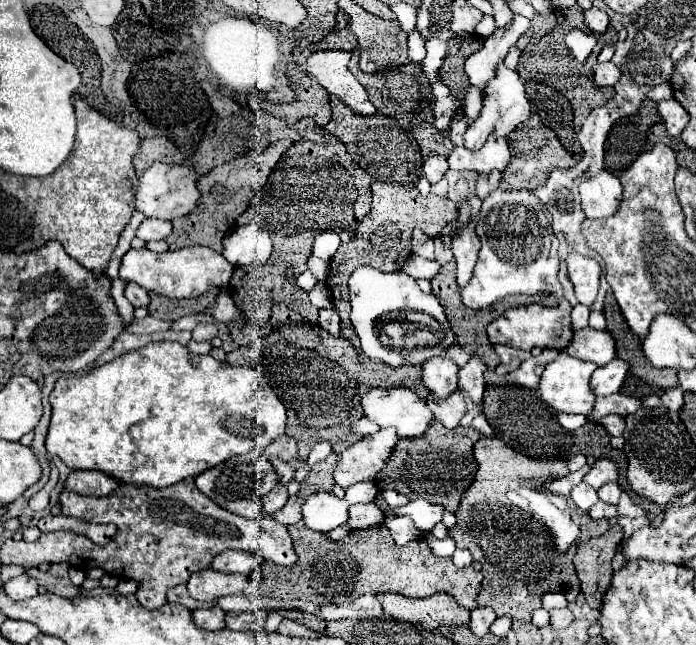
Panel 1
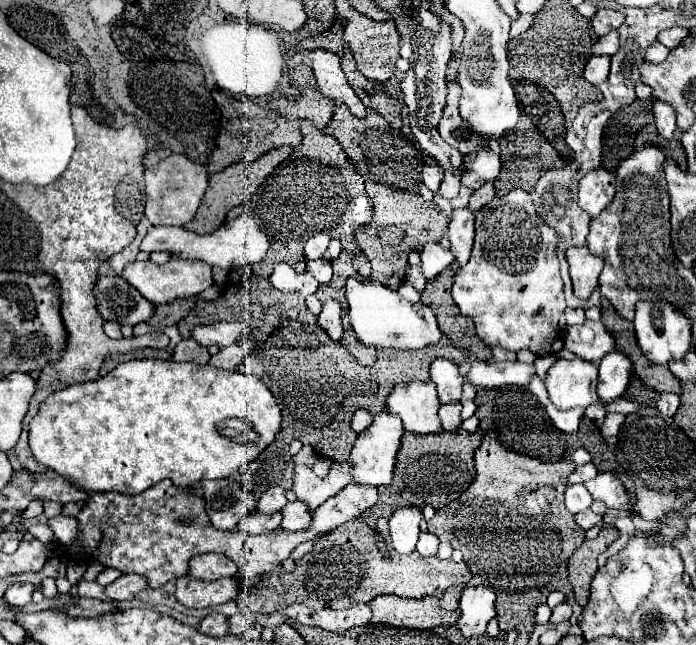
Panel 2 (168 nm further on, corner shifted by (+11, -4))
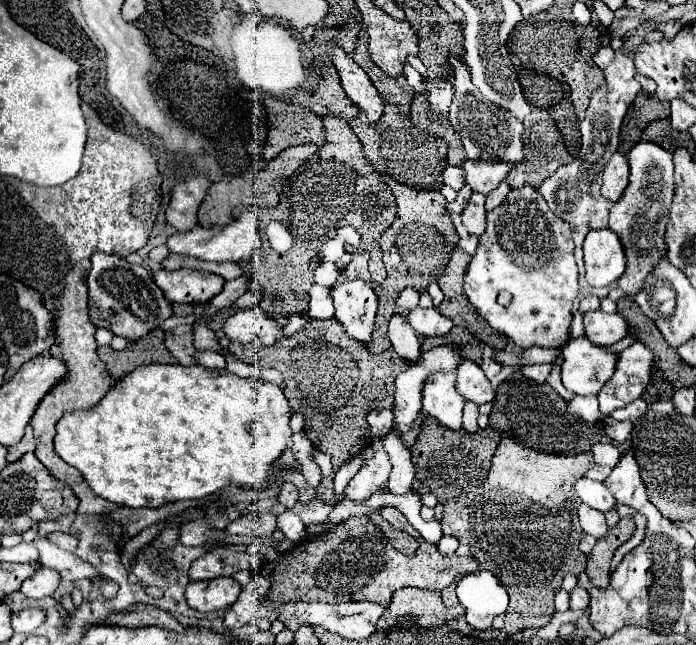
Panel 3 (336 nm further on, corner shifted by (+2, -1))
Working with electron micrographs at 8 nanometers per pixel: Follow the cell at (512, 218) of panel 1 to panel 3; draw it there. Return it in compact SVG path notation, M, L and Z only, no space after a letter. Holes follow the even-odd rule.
M531 186L511 190L501 206L487 212L487 230L479 238L477 252L465 272L465 294L489 326L511 338L517 346L559 348L569 340L571 306L577 298L577 264L573 258L571 226L549 210L543 196L533 194L541 192ZM501 296L509 296L509 300L501 302Z

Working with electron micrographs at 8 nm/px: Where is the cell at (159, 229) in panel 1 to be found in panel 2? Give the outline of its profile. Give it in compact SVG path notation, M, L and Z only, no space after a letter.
M242 215L234 221L226 221L210 235L196 235L184 227L150 227L140 243L142 251L170 251L182 259L200 259L212 267L230 269L240 265L254 265L268 253L268 235L260 229L254 217Z

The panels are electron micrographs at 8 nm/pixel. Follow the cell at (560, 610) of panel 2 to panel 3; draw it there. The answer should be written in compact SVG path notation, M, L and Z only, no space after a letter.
M575 586L571 590L571 608L573 610L585 610L587 606L589 606L589 594L587 594L587 590Z

